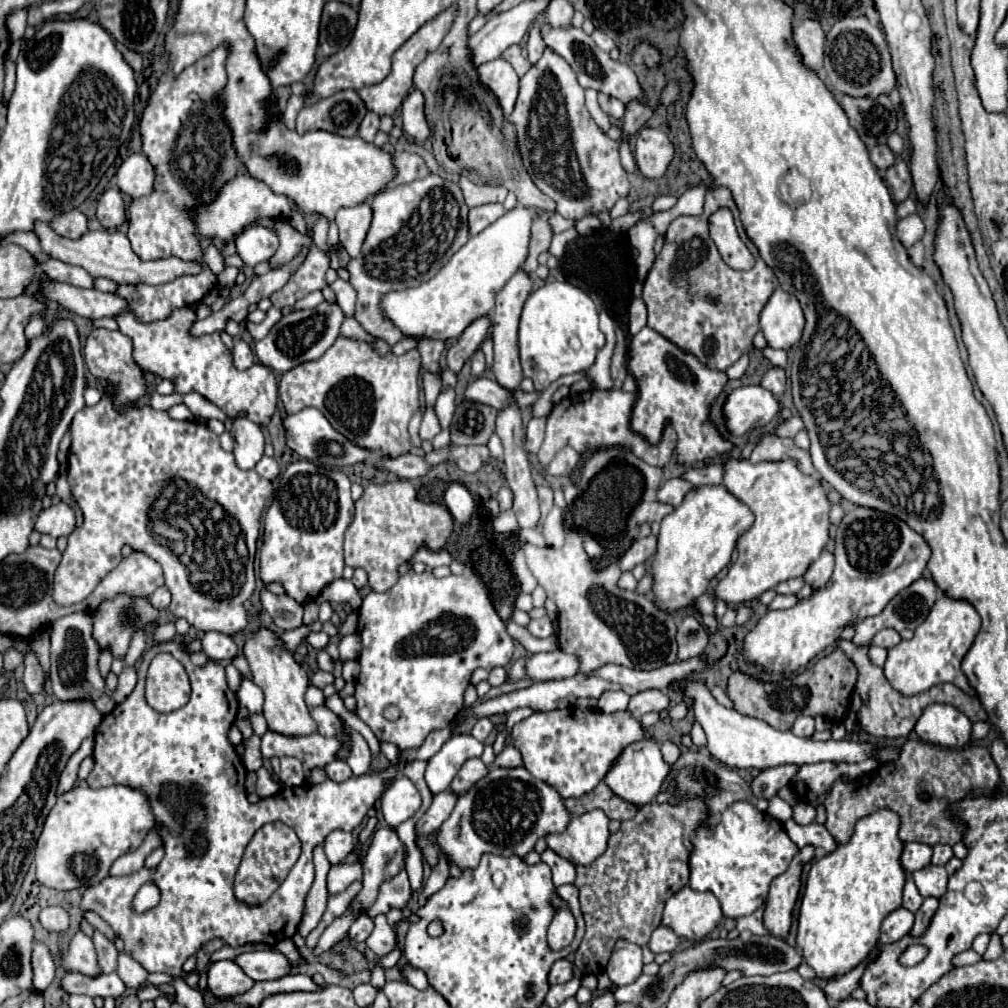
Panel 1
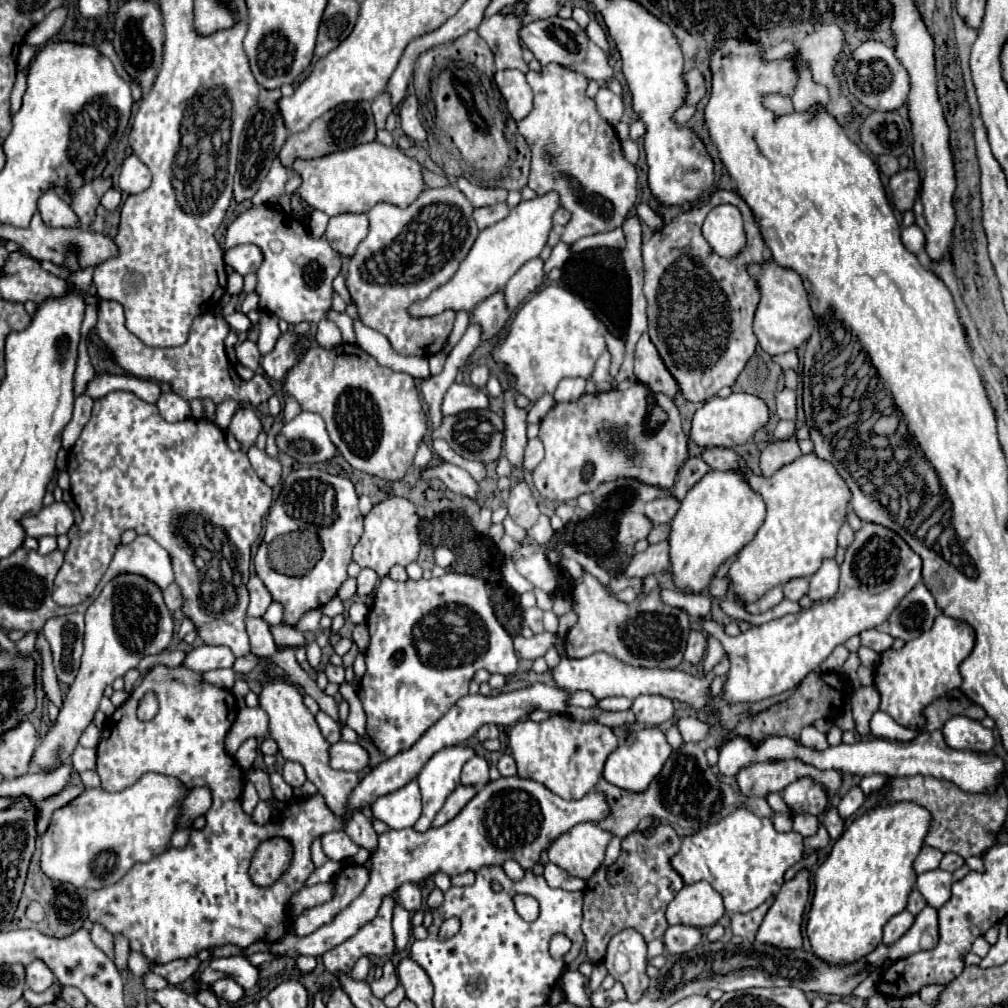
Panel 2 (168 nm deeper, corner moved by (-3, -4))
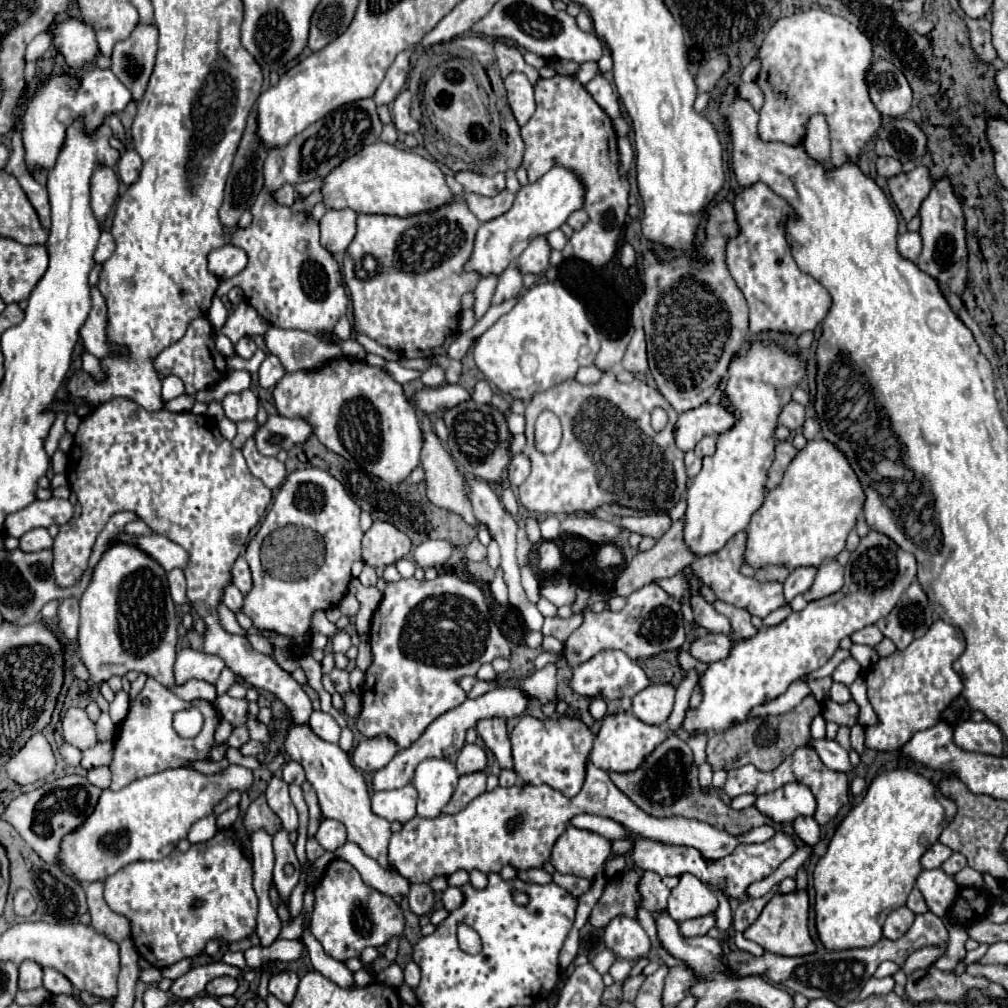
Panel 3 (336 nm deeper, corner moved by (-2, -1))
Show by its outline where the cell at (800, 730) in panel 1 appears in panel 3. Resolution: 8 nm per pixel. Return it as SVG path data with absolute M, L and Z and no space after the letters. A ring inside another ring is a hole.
M811 739L807 745L811 749L815 749L815 753L825 763L825 767L829 767L833 771L849 773L849 769L851 769L849 755L837 741L833 741L833 739Z

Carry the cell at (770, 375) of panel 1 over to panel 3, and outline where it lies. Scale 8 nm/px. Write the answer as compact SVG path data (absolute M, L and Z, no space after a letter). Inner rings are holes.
M789 401L783 407L781 415L779 415L779 423L785 425L785 427L789 427L791 431L801 429L803 427L803 421L805 421L805 407L799 405L797 401Z

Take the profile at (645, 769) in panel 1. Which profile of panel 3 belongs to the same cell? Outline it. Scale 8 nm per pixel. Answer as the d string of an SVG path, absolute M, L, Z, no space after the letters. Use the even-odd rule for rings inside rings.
M617 713L603 719L603 725L597 733L595 747L591 753L591 763L603 771L615 773L629 773L643 765L643 761L655 751L659 743L667 739L667 731L657 725L647 725L629 713Z

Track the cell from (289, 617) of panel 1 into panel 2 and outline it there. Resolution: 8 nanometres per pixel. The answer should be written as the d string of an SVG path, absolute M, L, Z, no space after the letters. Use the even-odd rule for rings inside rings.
M250 572L248 594L250 594L248 616L262 616L266 612L266 608L270 606L270 594L268 594L266 586L260 582L260 578L254 572Z

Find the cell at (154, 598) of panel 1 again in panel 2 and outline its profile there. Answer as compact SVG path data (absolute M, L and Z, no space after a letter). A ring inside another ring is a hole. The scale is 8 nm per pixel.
M174 582L164 590L164 600L166 600L166 606L168 606L172 612L182 608L182 594L180 594L180 588L178 588Z

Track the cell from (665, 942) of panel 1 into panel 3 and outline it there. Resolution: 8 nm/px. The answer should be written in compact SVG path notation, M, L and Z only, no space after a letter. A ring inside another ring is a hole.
M705 915L705 917L697 917L697 919L689 919L689 921L679 923L679 931L683 937L707 935L707 931L711 927L715 927L715 915Z

